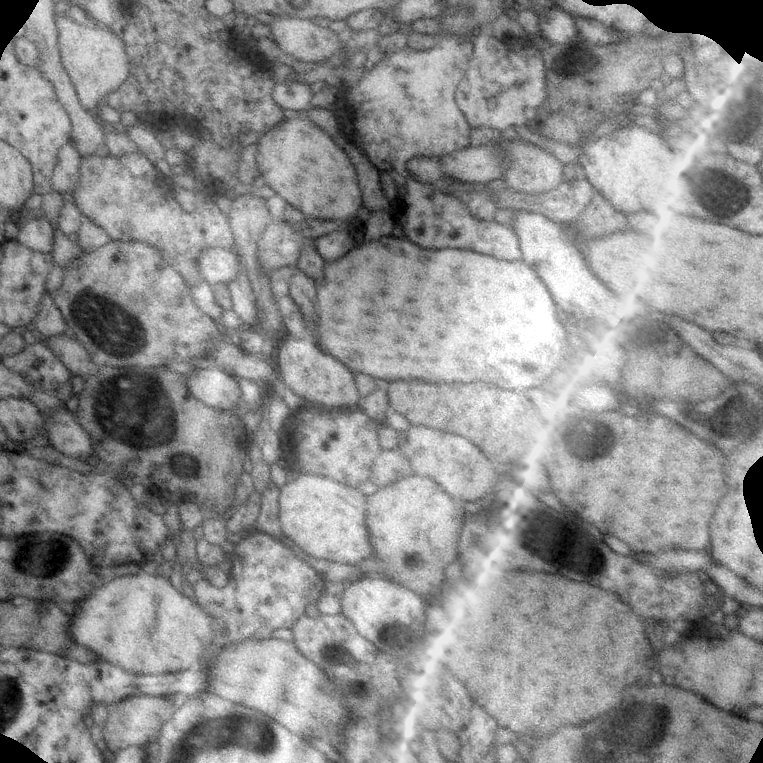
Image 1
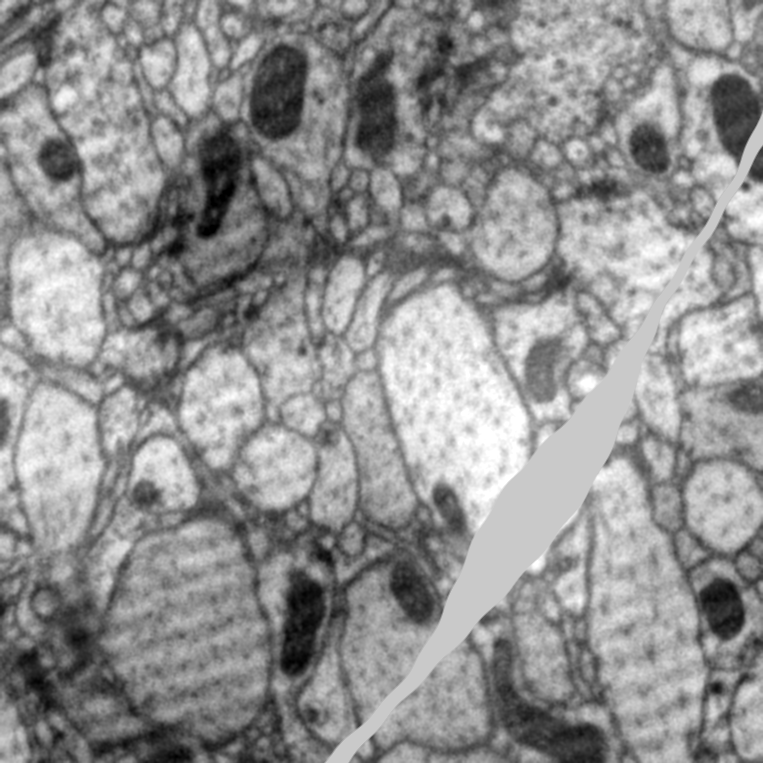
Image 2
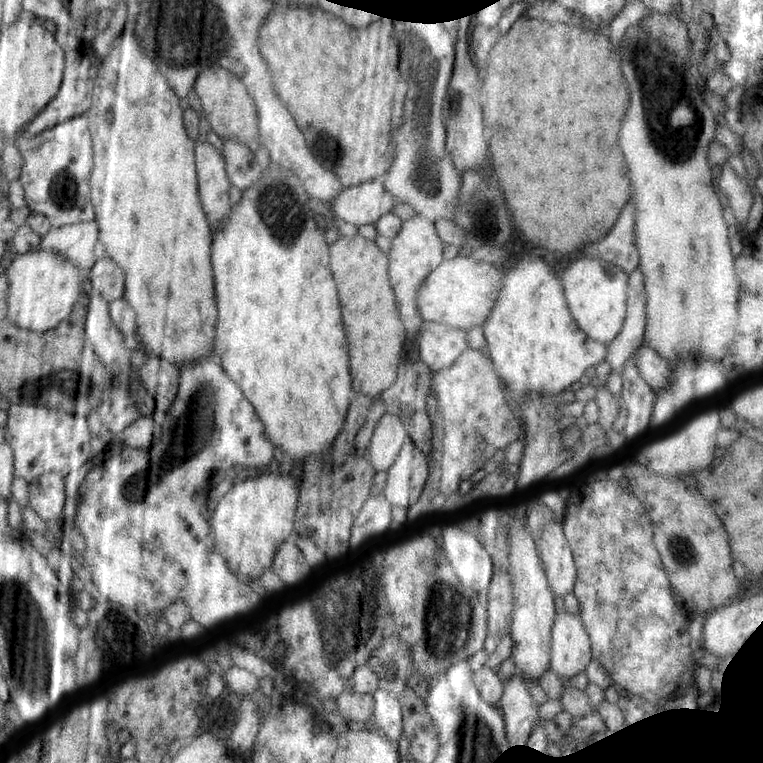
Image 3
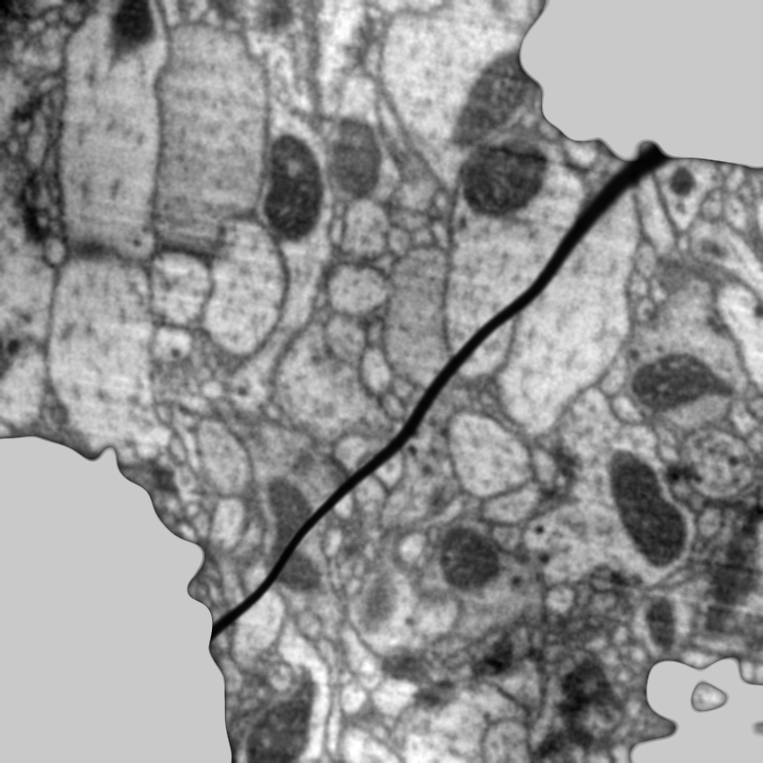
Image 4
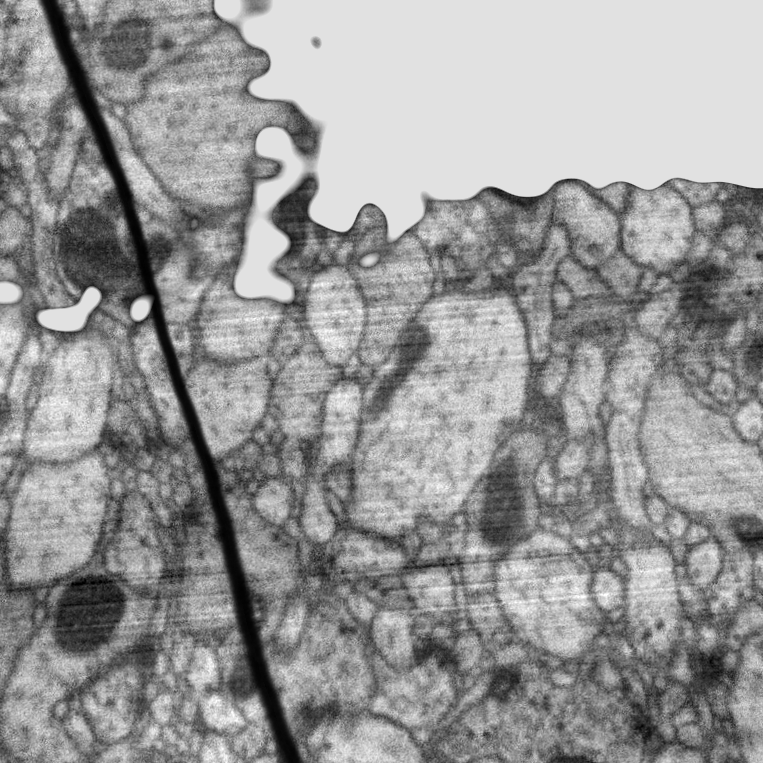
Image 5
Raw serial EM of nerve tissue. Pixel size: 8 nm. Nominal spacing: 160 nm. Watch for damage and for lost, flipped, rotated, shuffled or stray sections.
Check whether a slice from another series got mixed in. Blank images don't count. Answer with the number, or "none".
none

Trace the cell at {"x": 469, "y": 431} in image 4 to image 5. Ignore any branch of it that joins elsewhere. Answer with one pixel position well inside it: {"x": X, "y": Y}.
{"x": 544, "y": 581}

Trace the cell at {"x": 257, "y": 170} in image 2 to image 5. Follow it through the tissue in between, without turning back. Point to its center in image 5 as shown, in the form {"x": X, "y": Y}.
{"x": 274, "y": 501}

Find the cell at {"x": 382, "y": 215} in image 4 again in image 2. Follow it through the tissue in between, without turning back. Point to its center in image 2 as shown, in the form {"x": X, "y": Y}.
{"x": 334, "y": 500}

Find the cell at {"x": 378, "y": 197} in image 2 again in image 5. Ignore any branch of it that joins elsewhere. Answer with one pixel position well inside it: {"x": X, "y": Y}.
{"x": 392, "y": 629}

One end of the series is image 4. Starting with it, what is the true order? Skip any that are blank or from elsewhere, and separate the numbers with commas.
4, 3, 2, 1, 5

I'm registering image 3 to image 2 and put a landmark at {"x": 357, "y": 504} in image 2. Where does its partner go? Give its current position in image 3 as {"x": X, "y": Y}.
{"x": 389, "y": 253}

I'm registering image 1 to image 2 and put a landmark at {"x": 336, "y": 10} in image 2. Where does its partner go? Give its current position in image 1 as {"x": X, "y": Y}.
{"x": 66, "y": 236}

